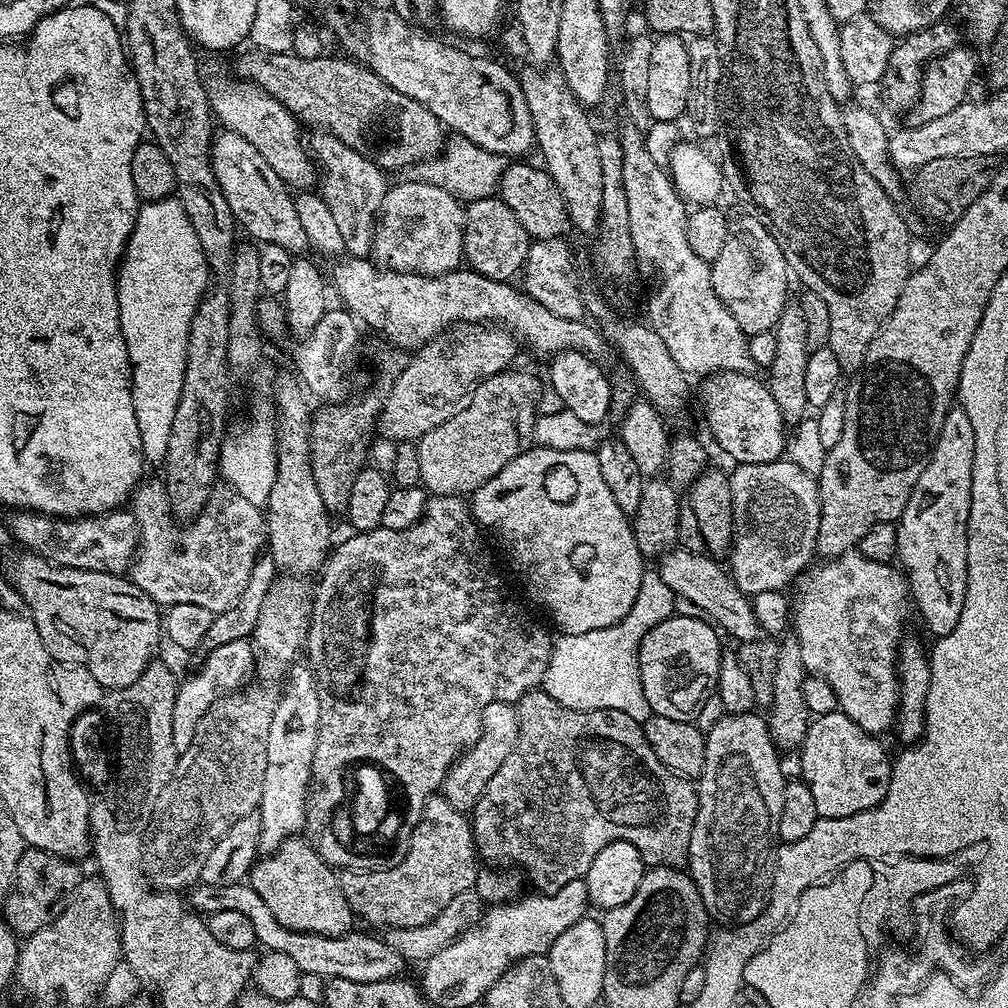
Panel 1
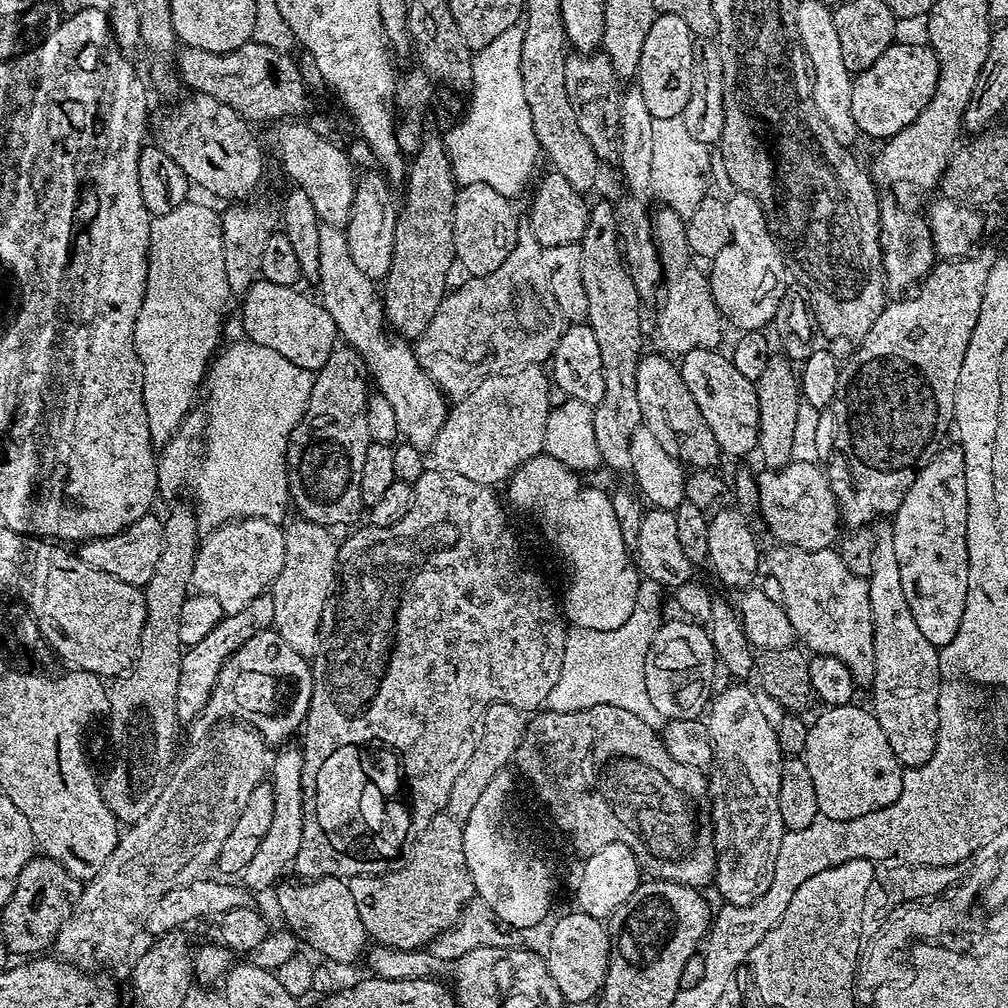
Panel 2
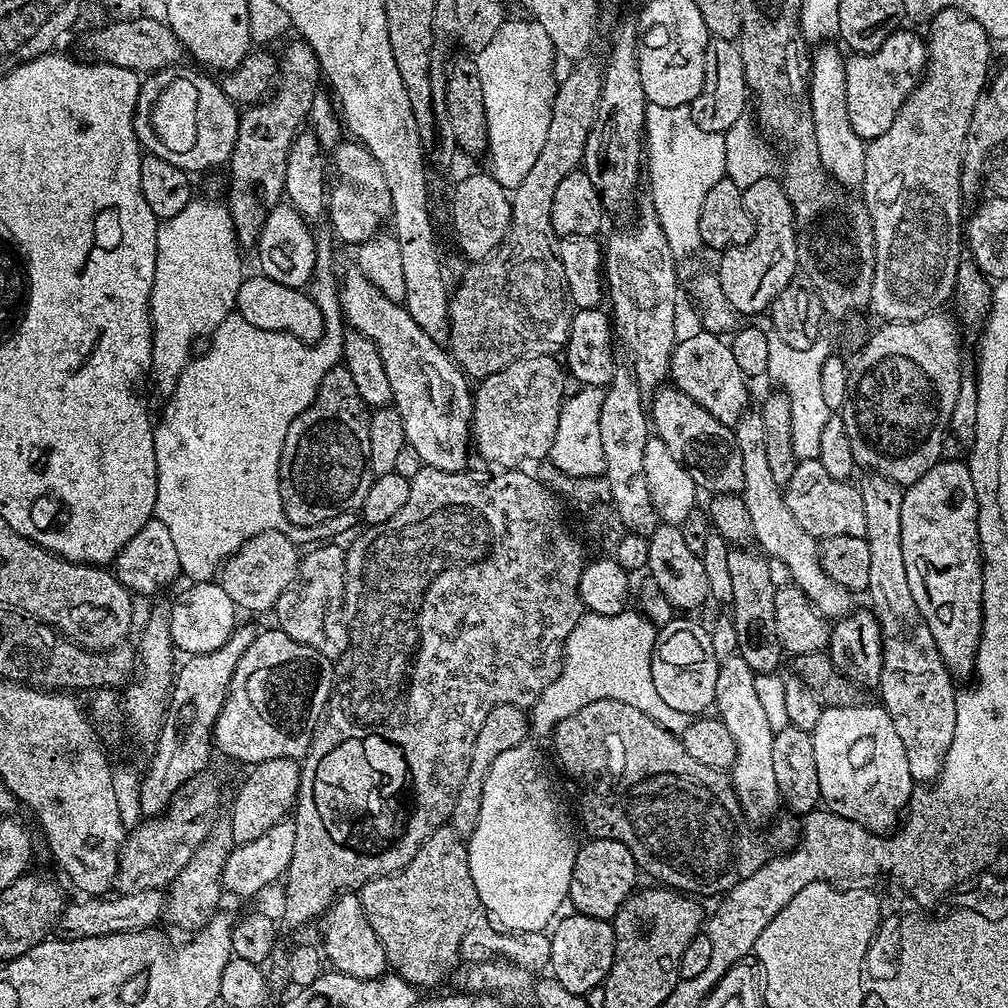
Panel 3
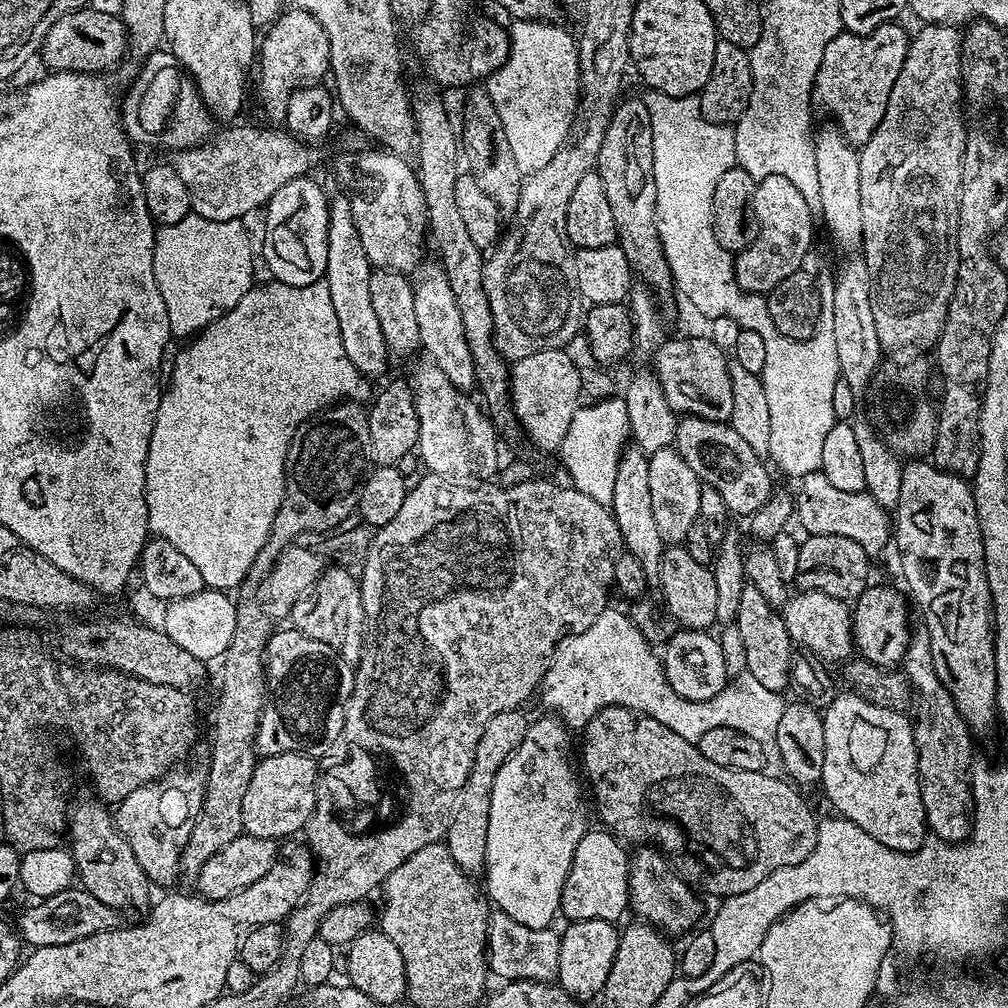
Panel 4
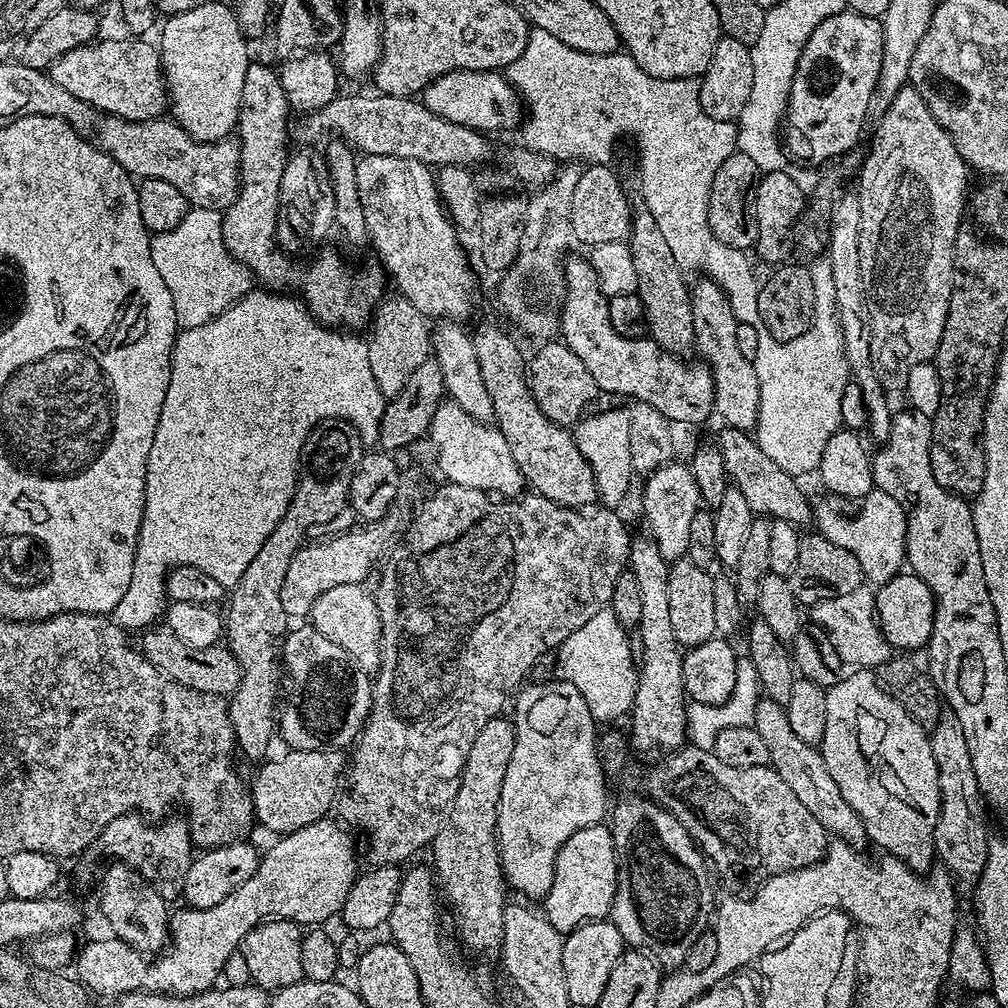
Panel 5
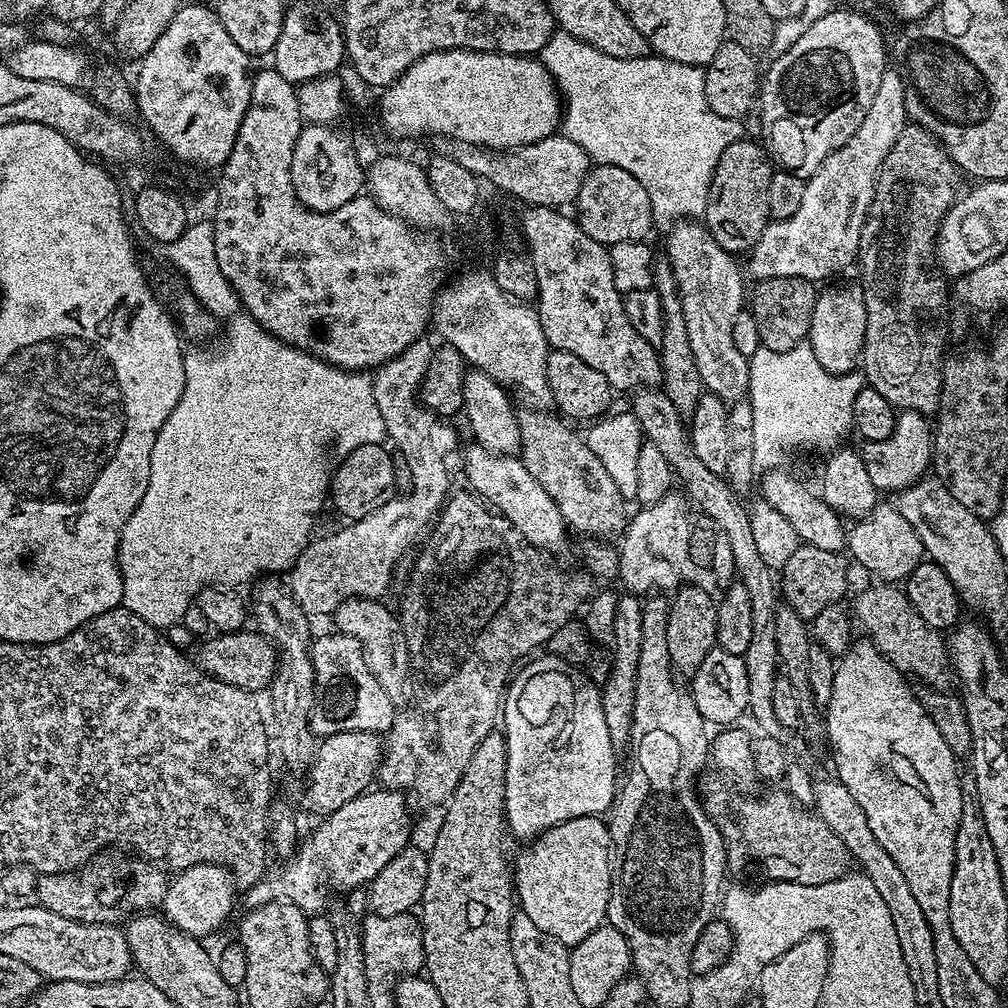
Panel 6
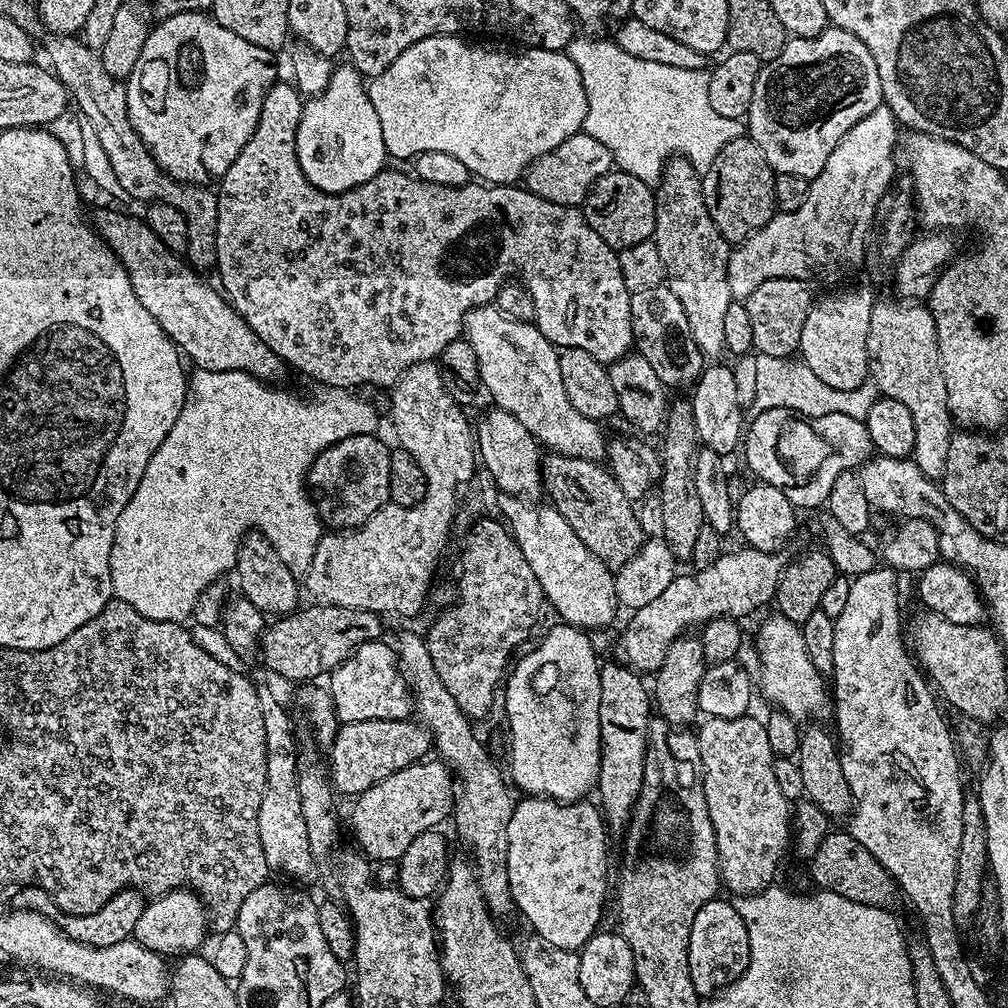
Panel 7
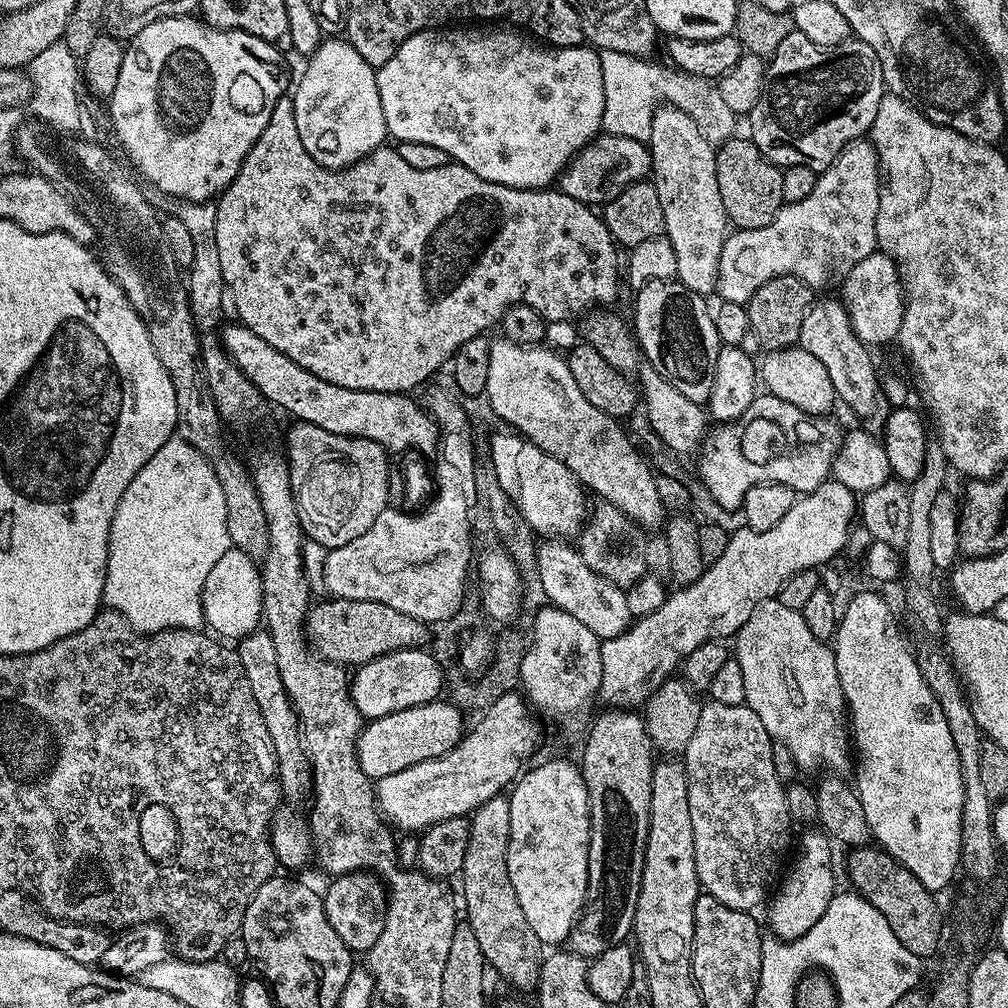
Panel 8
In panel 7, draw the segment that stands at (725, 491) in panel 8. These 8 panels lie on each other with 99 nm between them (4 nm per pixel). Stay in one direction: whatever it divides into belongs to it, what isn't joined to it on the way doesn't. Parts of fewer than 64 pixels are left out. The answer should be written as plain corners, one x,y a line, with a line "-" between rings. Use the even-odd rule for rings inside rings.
765,408
756,414
742,440
744,460
759,483
778,486
798,510
827,505
836,479
843,472
859,469
874,455
864,421
847,414
808,419
782,408

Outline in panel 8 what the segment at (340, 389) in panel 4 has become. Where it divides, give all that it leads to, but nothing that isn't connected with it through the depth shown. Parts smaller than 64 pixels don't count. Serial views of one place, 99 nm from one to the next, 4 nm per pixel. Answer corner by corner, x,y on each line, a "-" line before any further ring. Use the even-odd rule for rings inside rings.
173,438
168,440
160,447
158,454
138,470
134,482
126,486
126,494
122,494
122,502
118,502
118,510
114,514
114,522
108,531
108,569
104,579
104,598
103,603
111,611
122,614
127,618
129,624
141,634
151,634
154,632
164,632
168,628
191,628
193,630
201,627
204,619
202,606
200,605
200,595
203,590
203,582
207,574
218,562
222,553
220,544
208,544
208,540
220,540
220,496
222,486
218,482
216,472
211,466
207,456
202,455
193,444
187,444
185,440

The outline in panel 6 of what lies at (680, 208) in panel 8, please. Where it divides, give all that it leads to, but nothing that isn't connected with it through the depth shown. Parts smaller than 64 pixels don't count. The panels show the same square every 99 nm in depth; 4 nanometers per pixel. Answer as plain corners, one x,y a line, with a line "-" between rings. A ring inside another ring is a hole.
685,218
676,221
667,232
666,259
678,282
690,347
704,387
719,400
743,400
748,394
749,357
742,355
734,347
734,318
738,318
746,304
745,273
742,268
740,273
740,268
736,265
737,257
718,246
703,223

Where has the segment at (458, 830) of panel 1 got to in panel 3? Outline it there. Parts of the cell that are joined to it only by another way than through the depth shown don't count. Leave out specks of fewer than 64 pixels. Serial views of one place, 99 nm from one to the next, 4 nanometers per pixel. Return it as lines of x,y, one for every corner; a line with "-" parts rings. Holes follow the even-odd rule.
450,826
434,830
406,867
390,876
376,876
368,880
358,889
358,895
370,926
374,926
374,934
378,934
386,950
391,971
403,983
421,989
438,983
444,971
459,962
464,936
477,919
476,912
480,908
478,890
474,890
474,878
470,878
467,843

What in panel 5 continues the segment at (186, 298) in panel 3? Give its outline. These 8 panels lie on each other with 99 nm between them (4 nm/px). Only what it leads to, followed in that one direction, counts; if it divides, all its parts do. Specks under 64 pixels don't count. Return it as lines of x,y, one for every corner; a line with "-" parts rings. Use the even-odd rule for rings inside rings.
189,207
186,218
174,230
157,232
150,242
150,258
162,274
170,298
174,298
174,314
180,328
203,326
218,314
230,310
248,292
253,291
254,277
248,267
226,250
222,238
223,215
214,210

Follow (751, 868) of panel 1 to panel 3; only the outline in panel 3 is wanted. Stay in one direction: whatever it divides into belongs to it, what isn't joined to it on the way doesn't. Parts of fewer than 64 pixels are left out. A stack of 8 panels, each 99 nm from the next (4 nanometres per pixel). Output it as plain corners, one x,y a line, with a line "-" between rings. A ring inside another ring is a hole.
735,654
720,661
718,670
718,686
714,701
718,719
730,730
730,738
734,738
736,757
730,769
732,789
736,792
736,803
745,821
760,824
768,820
781,807
778,782
774,782
774,735
766,713
762,711
762,702
754,690
754,678
757,673
746,666
746,658

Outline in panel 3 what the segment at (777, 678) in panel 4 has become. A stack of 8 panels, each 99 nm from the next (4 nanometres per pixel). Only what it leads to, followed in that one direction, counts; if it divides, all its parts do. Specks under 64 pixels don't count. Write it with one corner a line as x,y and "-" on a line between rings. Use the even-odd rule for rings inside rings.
748,550
729,551
726,563
730,569
730,582
734,586
734,594
730,605
730,617
736,625
736,652
746,658
746,666
754,673
776,672
779,669
782,649
780,639
776,633
776,619
774,618
774,602
776,601
776,587
770,582
770,566
759,551

